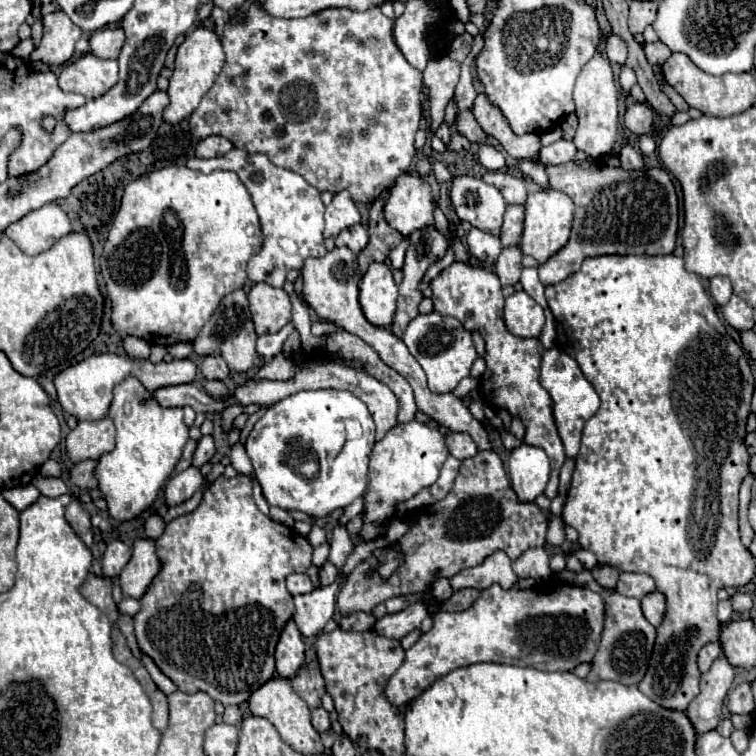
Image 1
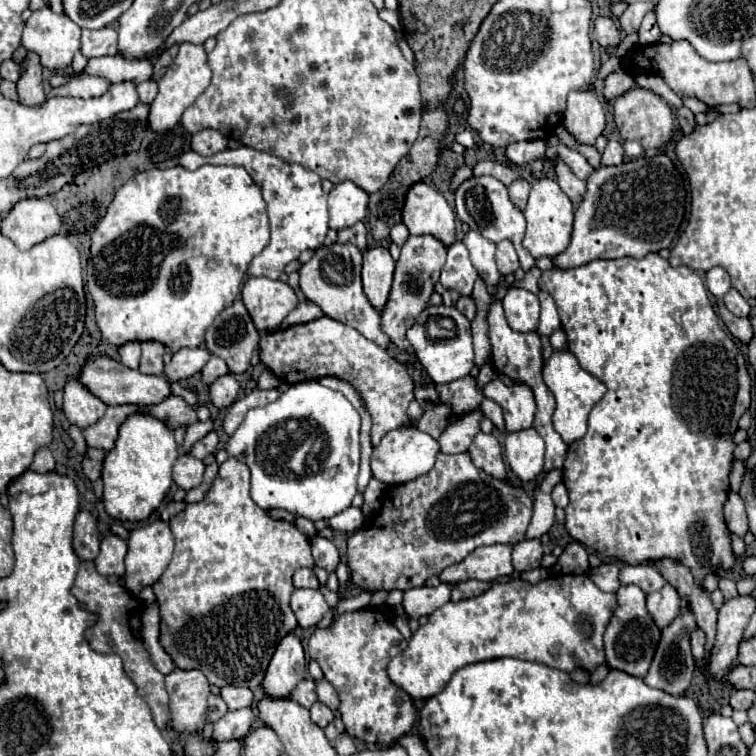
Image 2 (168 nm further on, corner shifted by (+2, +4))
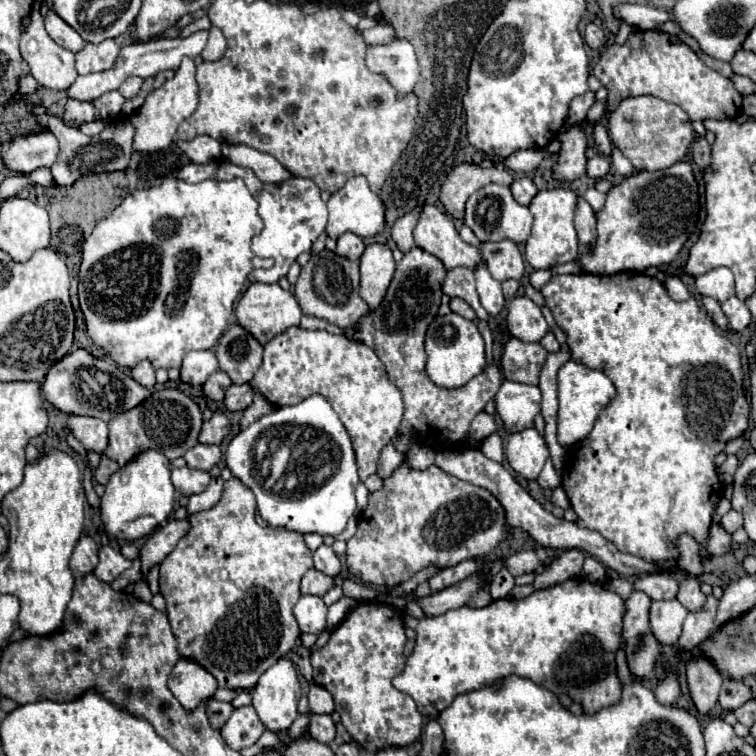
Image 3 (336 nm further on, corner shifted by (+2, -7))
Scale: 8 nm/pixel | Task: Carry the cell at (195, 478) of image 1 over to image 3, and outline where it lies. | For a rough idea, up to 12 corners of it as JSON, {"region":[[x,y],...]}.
{"region":[[172,468],[172,484],[184,496],[204,492],[210,474]]}

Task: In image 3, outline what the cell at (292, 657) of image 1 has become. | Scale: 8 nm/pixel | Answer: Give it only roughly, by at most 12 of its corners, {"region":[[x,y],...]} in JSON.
{"region":[[294,662],[260,676],[252,706],[268,730],[288,730],[302,688]]}

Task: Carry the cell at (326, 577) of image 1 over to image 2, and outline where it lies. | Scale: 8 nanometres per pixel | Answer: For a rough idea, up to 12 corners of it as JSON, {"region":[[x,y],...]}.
{"region":[[318,535],[312,543],[316,565],[328,573],[340,563],[336,545]]}

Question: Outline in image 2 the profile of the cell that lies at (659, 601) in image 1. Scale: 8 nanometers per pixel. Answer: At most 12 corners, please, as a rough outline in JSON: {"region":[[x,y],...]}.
{"region":[[668,583],[646,597],[660,629],[682,613],[682,599]]}

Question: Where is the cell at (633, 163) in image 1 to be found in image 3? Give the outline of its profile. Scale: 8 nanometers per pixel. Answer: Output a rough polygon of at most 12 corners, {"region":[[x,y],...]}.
{"region":[[604,154],[588,160],[586,174],[590,178],[604,178],[610,162]]}

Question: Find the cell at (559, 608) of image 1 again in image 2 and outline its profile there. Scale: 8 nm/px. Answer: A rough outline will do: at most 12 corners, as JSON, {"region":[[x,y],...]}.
{"region":[[588,575],[494,583],[418,627],[388,675],[416,701],[500,657],[606,663]]}

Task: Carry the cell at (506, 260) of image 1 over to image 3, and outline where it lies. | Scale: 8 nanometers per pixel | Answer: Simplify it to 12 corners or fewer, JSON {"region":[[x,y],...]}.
{"region":[[510,240],[484,242],[480,252],[494,280],[520,280],[524,260]]}

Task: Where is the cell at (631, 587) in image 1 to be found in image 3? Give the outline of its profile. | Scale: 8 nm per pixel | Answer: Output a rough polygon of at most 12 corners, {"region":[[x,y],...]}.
{"region":[[648,574],[634,580],[634,590],[652,600],[668,600],[678,582],[666,574]]}

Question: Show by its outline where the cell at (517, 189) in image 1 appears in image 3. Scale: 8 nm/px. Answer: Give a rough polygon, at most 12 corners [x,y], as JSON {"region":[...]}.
{"region":[[456,166],[444,180],[440,200],[454,218],[468,196],[486,184],[510,186],[504,168]]}

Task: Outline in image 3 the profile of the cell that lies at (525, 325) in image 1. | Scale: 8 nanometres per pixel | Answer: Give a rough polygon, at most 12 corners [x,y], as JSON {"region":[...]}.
{"region":[[528,296],[512,298],[506,314],[510,336],[538,342],[548,324]]}

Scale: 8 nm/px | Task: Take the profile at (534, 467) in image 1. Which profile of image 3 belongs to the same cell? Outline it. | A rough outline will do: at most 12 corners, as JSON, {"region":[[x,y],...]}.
{"region":[[536,428],[510,436],[506,458],[518,476],[536,480],[548,448]]}

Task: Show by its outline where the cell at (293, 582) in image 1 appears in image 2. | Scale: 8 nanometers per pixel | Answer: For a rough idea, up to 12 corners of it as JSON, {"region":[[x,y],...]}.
{"region":[[298,569],[294,587],[318,589],[314,569]]}

